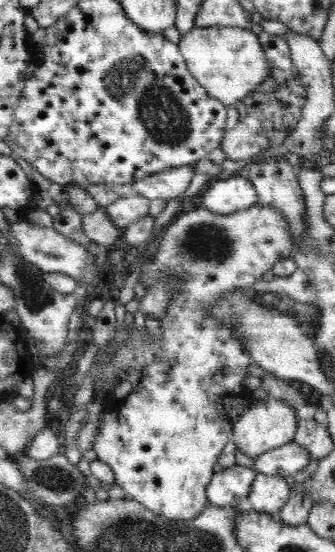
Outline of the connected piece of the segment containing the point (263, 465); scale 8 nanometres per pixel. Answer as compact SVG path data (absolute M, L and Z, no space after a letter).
M293 441L283 444L277 448L272 448L267 452L259 453L259 458L255 460L255 470L267 476L288 477L301 472L307 468L311 462L309 454L297 446Z

